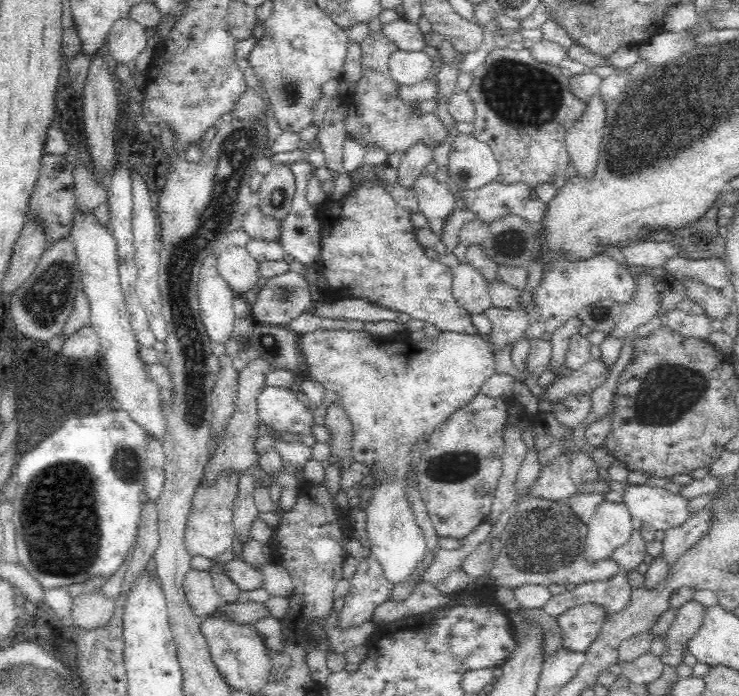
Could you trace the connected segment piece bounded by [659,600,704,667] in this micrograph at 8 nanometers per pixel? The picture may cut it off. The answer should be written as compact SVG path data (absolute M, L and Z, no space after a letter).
M696 601L684 603L676 614L674 624L665 632L667 649L659 656L665 665L675 667L682 662L680 656L686 652L688 640L701 628L704 619L704 605Z

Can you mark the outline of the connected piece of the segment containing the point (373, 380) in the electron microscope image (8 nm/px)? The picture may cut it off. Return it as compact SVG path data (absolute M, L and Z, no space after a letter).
M318 329L300 334L300 351L306 359L305 378L326 387L326 405L340 403L352 423L352 460L372 464L378 488L367 504L368 538L372 555L380 563L384 577L392 586L412 581L412 590L422 581L421 560L428 552L425 534L414 521L410 504L406 501L405 479L410 468L410 450L422 440L429 439L432 430L465 406L479 393L481 386L495 374L494 353L486 338L465 333L442 333L434 342L416 342L408 330L393 336L369 334L368 331Z

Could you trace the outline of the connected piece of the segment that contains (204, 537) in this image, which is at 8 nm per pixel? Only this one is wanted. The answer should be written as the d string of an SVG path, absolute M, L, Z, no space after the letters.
M238 473L230 474L230 476L222 474L216 480L216 484L197 488L184 530L184 544L192 556L202 555L212 560L231 550L235 535L232 502L234 502L238 491L238 480Z

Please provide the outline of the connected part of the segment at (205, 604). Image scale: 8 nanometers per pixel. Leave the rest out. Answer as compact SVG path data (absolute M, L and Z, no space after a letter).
M194 568L188 570L182 582L182 588L190 608L199 618L212 614L223 603L222 596L214 588L212 577L206 570Z

